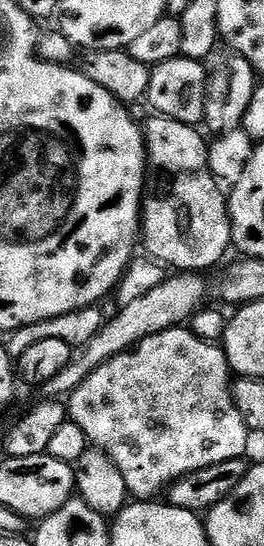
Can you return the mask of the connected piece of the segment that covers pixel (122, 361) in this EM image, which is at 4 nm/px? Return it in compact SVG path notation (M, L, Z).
M186 326L169 328L163 332L145 336L133 348L111 357L110 360L103 361L86 380L80 382L78 388L69 393L68 416L76 426L80 426L80 430L84 430L87 441L97 451L105 455L114 464L116 470L124 476L127 493L138 502L146 502L157 497L154 496L157 492L165 493L175 480L184 474L192 474L192 470L204 470L204 466L216 466L216 462L228 462L228 458L247 455L246 436L248 437L248 429L244 418L240 418L240 410L236 410L234 405L232 369L229 362L226 361L225 351L218 344L209 344L196 338L196 334Z

